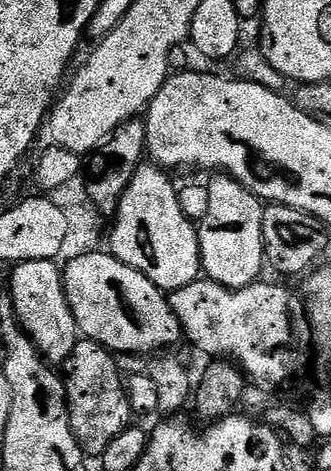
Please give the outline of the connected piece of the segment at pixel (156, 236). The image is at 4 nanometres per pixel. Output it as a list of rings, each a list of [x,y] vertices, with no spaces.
[[[157,164],[139,166],[112,217],[114,230],[110,233],[109,246],[113,256],[140,271],[140,275],[163,291],[188,287],[188,283],[199,280],[202,273],[198,225],[190,222],[189,215],[182,210],[182,201],[170,177],[171,174]]]

